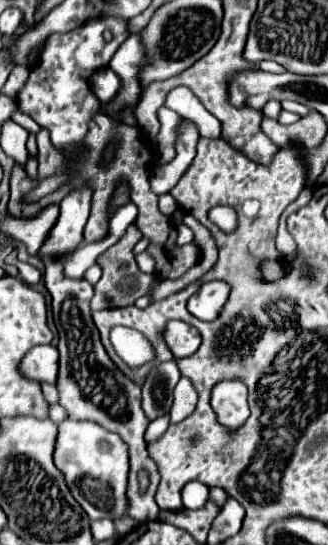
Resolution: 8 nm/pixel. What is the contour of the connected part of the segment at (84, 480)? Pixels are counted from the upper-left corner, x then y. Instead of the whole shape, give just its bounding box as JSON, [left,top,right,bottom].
[54,419,128,521]

